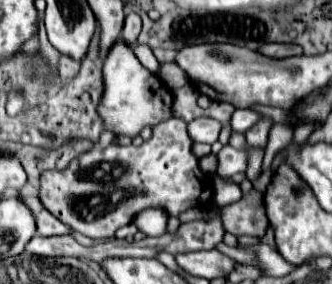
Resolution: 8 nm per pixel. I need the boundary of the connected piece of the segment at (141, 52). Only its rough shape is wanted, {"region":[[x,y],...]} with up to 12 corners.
{"region":[[137,44],[135,56],[149,72],[159,74],[159,62],[149,46]]}

